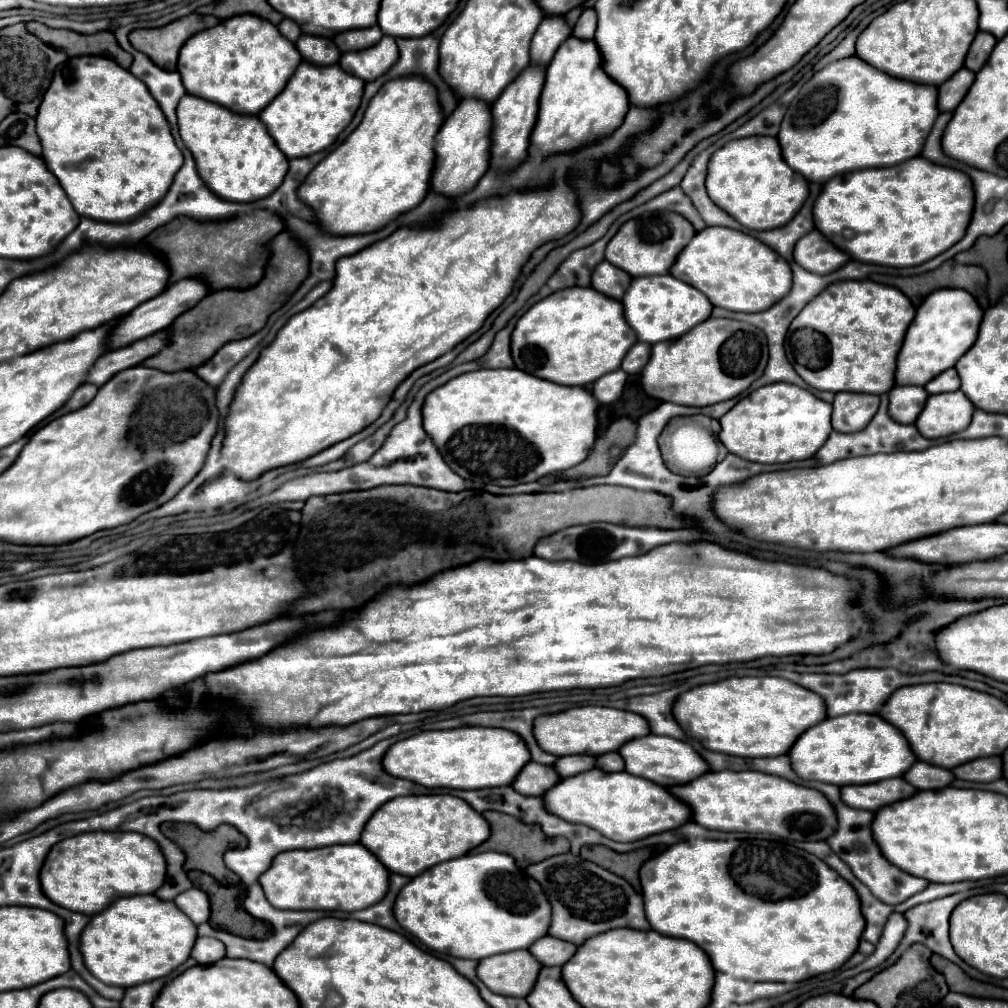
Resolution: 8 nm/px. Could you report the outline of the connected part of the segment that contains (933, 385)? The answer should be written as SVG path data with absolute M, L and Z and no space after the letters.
M948 368L942 374L938 374L936 378L932 378L926 386L928 394L942 394L942 392L956 392L960 388L960 376L956 372L956 368Z

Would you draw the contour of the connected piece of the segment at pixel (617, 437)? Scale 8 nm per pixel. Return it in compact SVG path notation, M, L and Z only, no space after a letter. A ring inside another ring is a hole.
M628 416L616 418L606 432L596 440L590 456L580 462L578 466L564 472L566 478L586 478L586 476L600 476L608 474L614 466L614 462L624 454L628 444L634 444L636 440L636 422Z

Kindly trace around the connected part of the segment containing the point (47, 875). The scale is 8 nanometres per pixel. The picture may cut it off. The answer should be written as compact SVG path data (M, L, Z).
M86 832L52 846L42 870L44 894L58 906L88 916L100 914L120 896L154 894L166 880L166 858L160 846L136 832Z

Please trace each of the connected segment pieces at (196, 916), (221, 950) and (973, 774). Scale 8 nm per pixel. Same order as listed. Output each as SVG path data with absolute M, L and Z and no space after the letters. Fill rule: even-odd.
M190 888L186 892L182 892L180 896L176 896L176 906L194 922L194 924L204 924L210 918L210 900L208 894L198 890L198 888Z
M198 938L192 950L192 958L198 964L214 964L226 956L226 946L216 938Z
M990 756L984 760L972 760L968 764L952 768L952 774L960 780L970 780L970 782L994 782L1002 778L1002 758L1000 756Z

